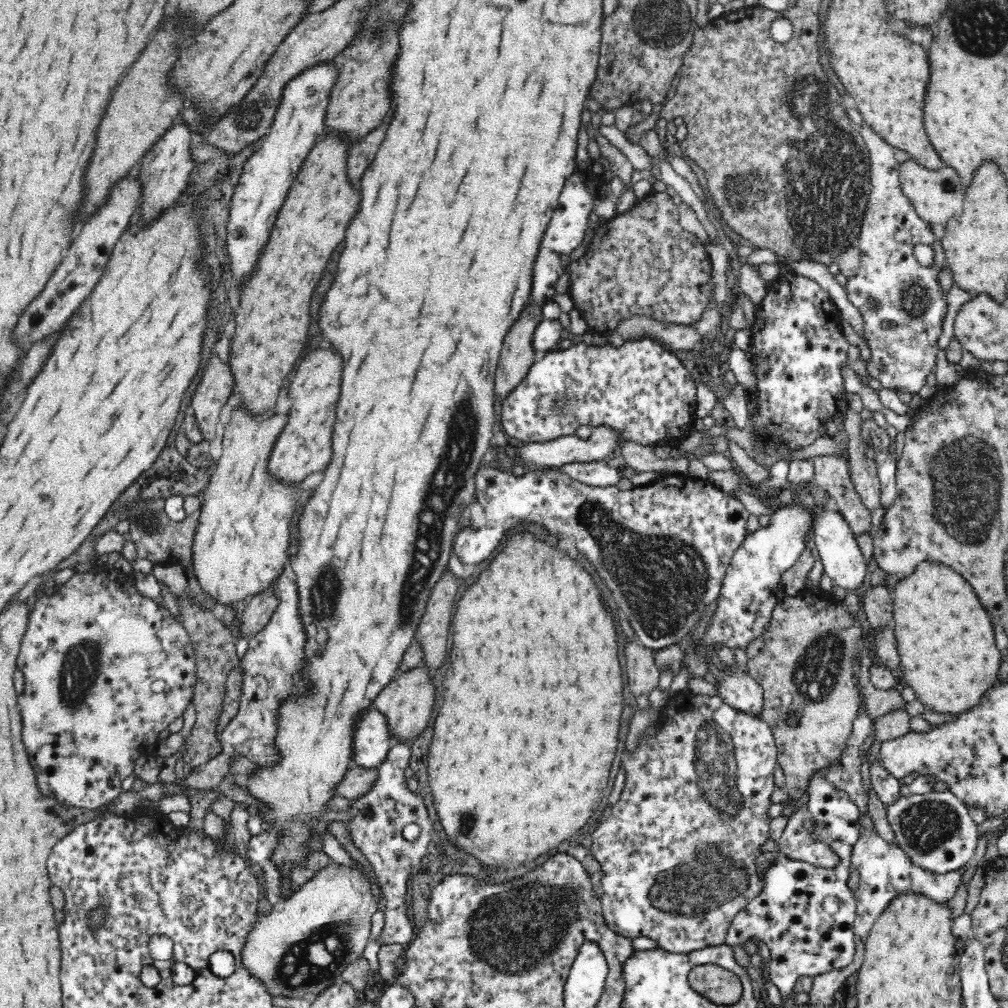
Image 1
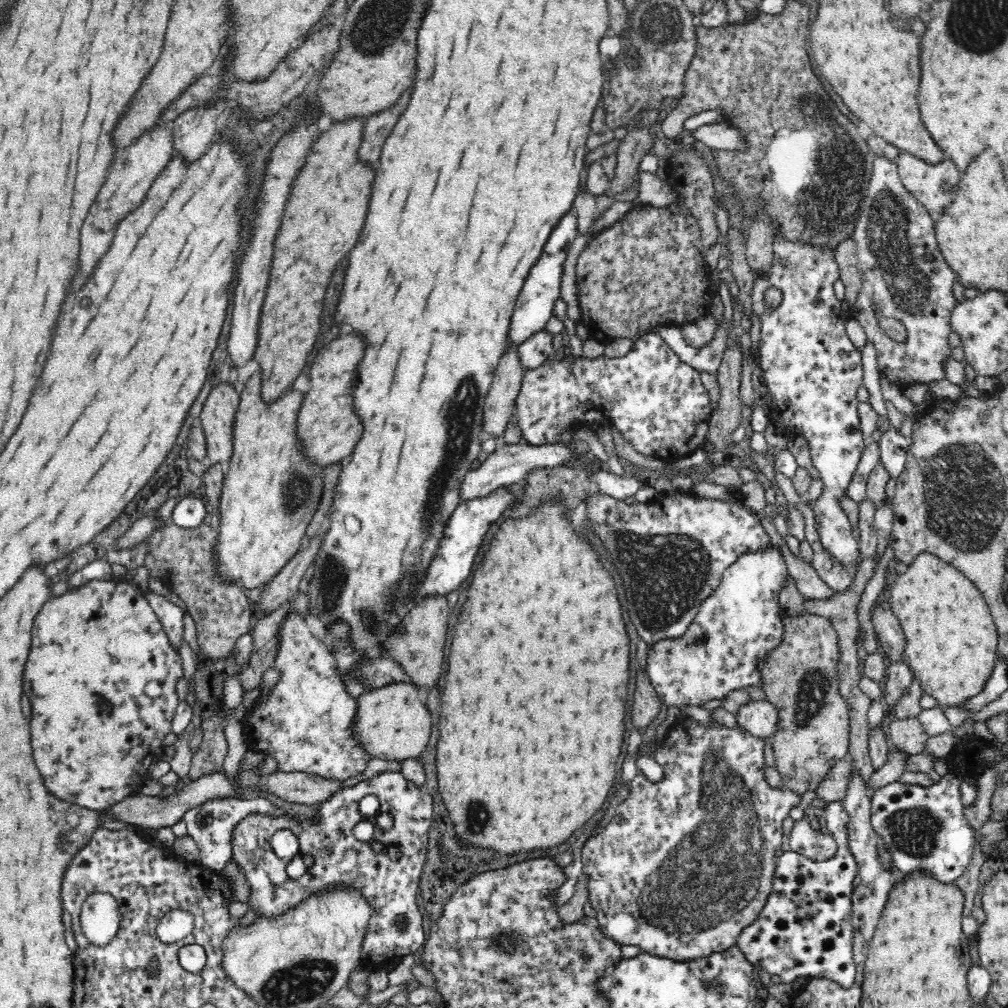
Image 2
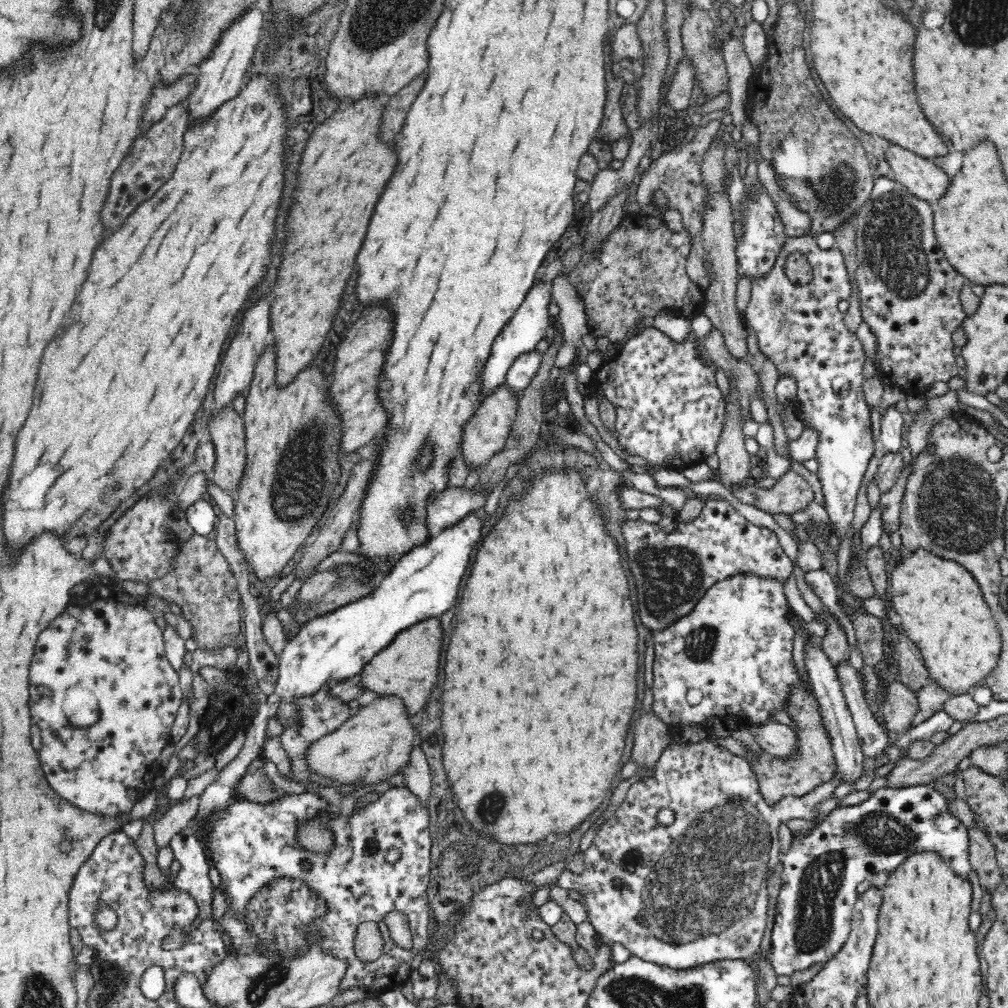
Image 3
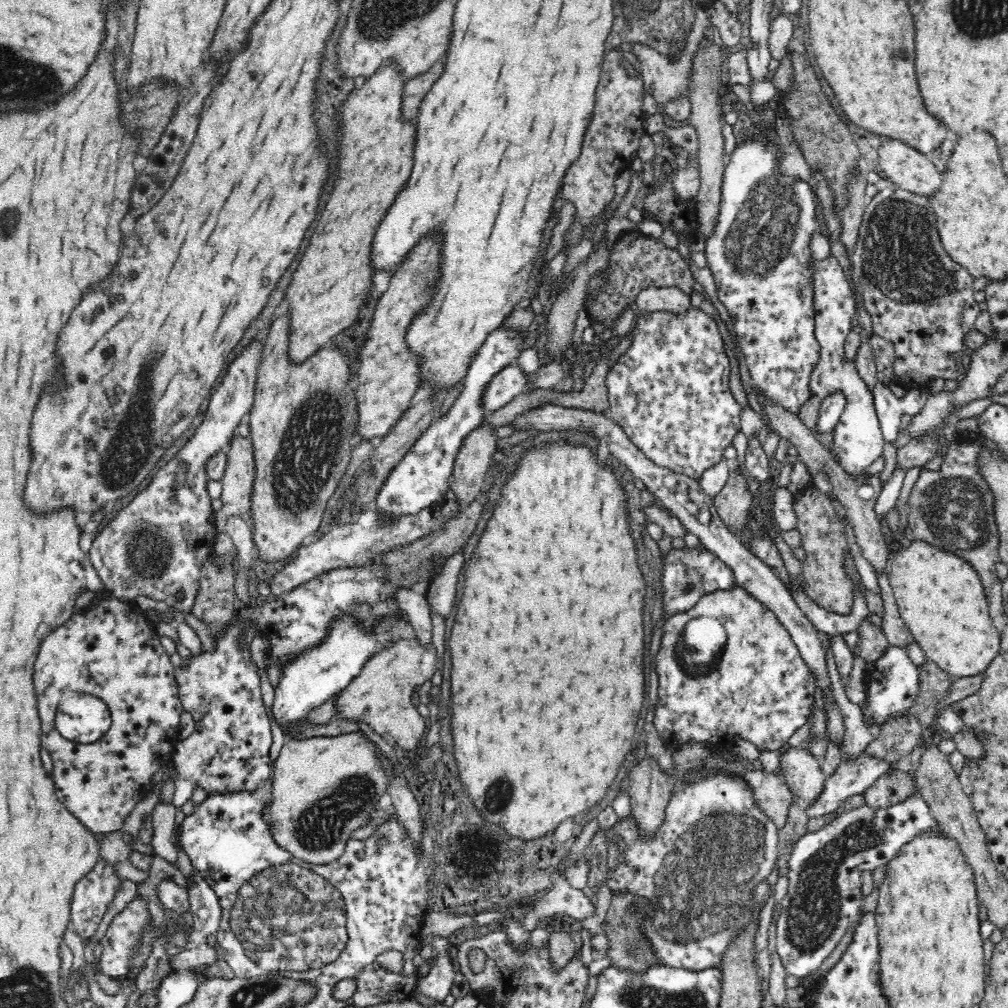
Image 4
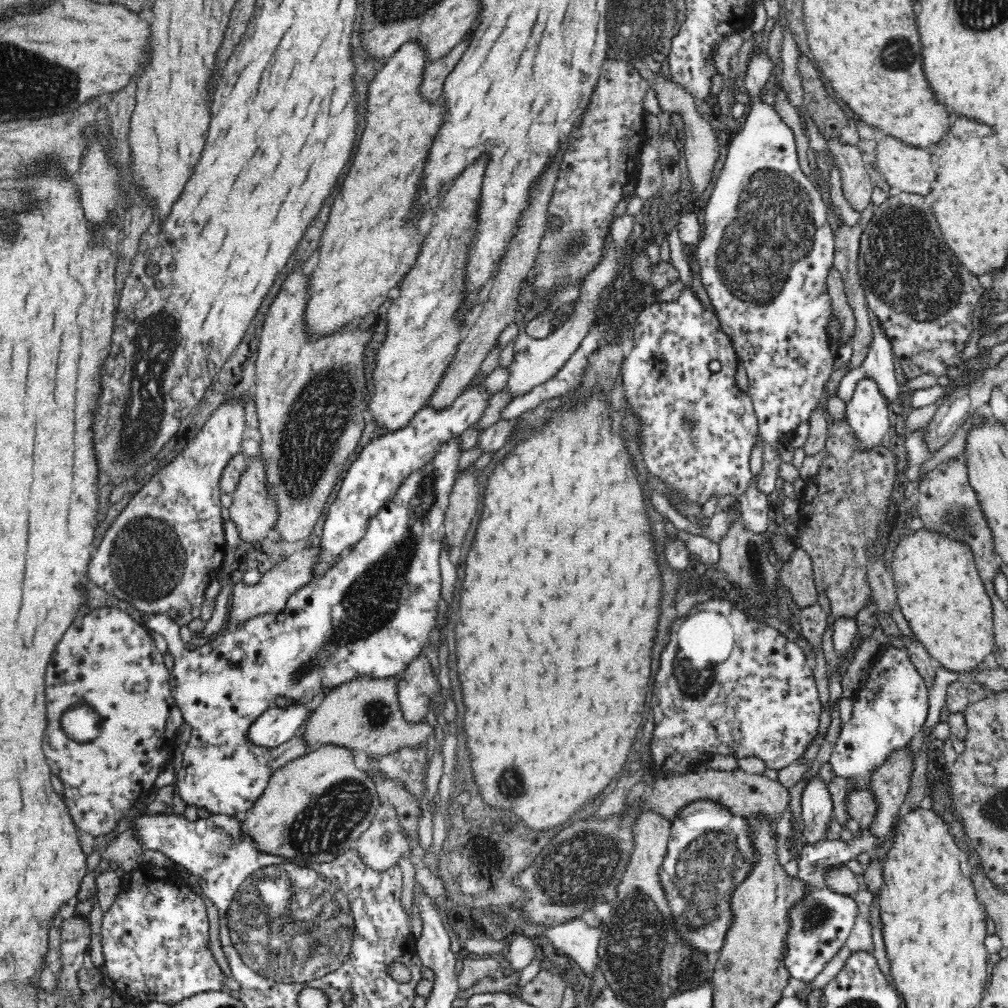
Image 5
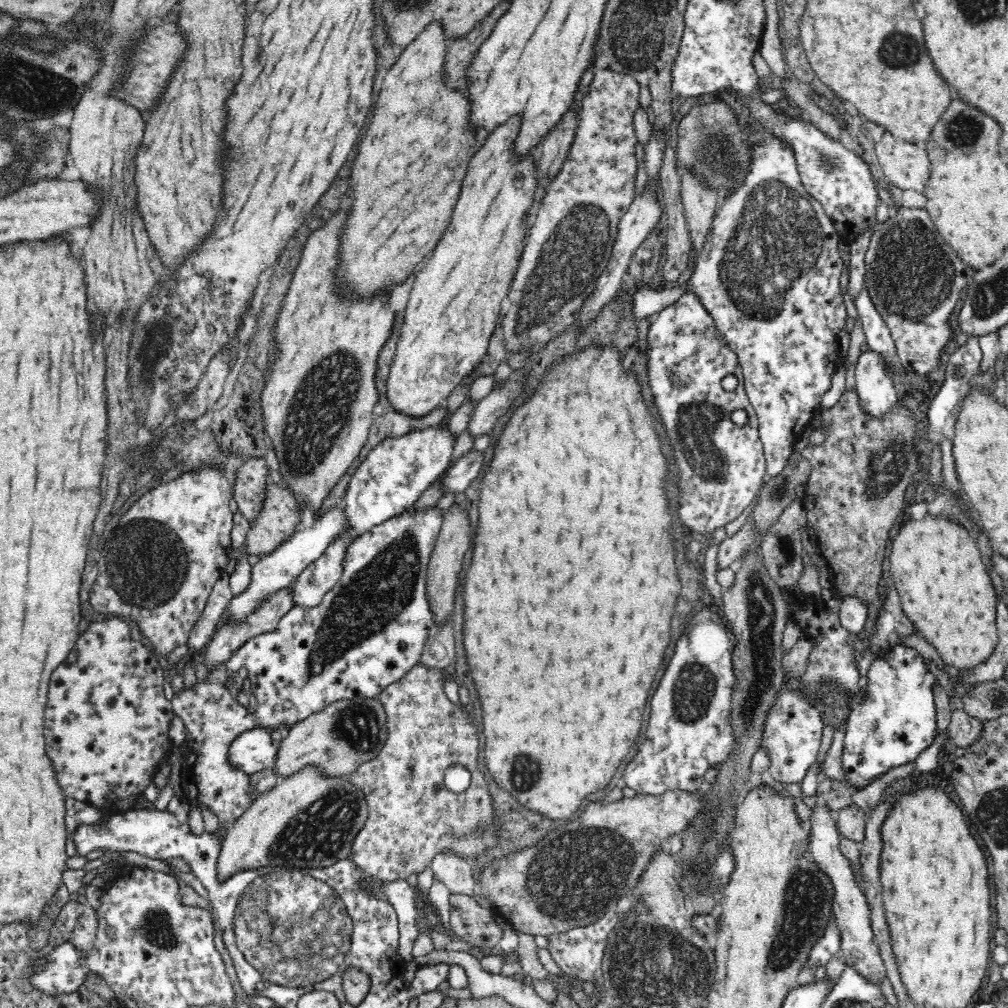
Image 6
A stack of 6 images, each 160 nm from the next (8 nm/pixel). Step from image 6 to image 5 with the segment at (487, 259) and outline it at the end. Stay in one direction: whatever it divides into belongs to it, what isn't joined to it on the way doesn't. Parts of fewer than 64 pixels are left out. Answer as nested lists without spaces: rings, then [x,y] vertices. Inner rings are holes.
[[[480,156],[474,164],[470,164],[470,168],[466,168],[458,176],[454,187],[436,210],[430,232],[426,235],[412,272],[399,284],[400,298],[394,299],[387,310],[388,334],[376,357],[376,368],[372,372],[376,394],[370,399],[368,407],[379,426],[387,428],[388,432],[404,428],[421,408],[427,406],[429,398],[436,392],[442,377],[457,355],[458,345],[462,344],[474,316],[468,316],[472,308],[469,308],[471,302],[467,298],[469,292],[465,280],[468,276],[469,250],[478,236],[486,164],[488,156]]]

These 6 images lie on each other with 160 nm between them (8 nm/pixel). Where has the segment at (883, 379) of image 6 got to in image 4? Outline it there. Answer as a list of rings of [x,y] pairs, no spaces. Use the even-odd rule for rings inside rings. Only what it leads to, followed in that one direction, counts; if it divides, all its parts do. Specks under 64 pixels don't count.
[[[834,256],[826,260],[814,261],[814,310],[816,339],[820,344],[821,355],[818,366],[810,379],[810,388],[814,395],[825,398],[828,394],[841,388],[845,392],[847,403],[834,430],[834,445],[830,450],[836,452],[839,464],[852,477],[863,475],[864,470],[877,458],[883,456],[886,441],[875,409],[873,391],[856,370],[854,361],[843,362],[843,350],[846,338],[854,328],[856,303],[852,289],[842,266]]]

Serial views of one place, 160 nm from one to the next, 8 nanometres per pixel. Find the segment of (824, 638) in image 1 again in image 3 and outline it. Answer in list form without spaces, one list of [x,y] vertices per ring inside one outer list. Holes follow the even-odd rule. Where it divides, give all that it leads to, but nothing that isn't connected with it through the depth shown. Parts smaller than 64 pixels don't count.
[[[802,687],[794,690],[792,698],[786,704],[786,712],[798,726],[798,730],[795,733],[795,736],[798,737],[798,756],[787,761],[774,759],[774,757],[750,760],[750,768],[753,769],[754,774],[757,776],[760,794],[764,797],[766,803],[773,808],[785,796],[806,796],[820,784],[828,782],[837,770],[837,762],[831,750],[831,741],[826,729],[824,729],[824,725],[822,725],[823,719],[813,692],[808,694]]]

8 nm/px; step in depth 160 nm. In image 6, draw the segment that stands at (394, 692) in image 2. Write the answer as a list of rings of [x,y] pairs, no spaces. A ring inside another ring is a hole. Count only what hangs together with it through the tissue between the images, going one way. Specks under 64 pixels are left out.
[[[314,767],[303,768],[292,776],[280,779],[274,788],[256,797],[246,812],[231,823],[222,836],[216,860],[216,879],[222,884],[240,871],[263,872],[284,868],[309,871],[332,866],[350,857],[354,838],[367,819],[368,803],[364,801],[364,793],[360,793],[348,778],[322,777]]]

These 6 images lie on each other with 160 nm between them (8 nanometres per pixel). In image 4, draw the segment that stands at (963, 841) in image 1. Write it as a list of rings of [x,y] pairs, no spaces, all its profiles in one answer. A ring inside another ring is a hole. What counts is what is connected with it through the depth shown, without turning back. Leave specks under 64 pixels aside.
[[[920,793],[910,795],[904,802],[890,808],[873,810],[868,806],[856,808],[852,812],[841,813],[832,822],[828,822],[816,832],[806,833],[798,839],[789,856],[790,872],[788,888],[785,898],[781,902],[781,911],[776,924],[776,948],[785,968],[786,974],[798,978],[808,978],[819,969],[822,962],[830,957],[836,945],[852,922],[858,920],[862,901],[860,891],[860,872],[862,870],[876,870],[884,866],[898,854],[904,844],[910,842],[920,832],[937,832],[941,830],[938,822],[932,817],[928,803]]]

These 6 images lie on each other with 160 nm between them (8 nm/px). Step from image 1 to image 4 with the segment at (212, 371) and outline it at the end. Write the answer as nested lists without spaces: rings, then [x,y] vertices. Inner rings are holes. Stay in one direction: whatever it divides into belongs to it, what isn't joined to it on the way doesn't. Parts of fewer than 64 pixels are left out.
[[[233,436],[227,453],[226,476],[222,477],[221,499],[223,507],[215,513],[215,527],[224,532],[231,516],[252,519],[253,484],[256,479],[253,444],[250,438]]]

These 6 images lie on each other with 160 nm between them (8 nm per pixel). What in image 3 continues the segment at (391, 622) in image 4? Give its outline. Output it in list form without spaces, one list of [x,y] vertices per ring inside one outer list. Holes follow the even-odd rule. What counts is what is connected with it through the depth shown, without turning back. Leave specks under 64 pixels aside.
[[[471,513],[466,515],[449,529],[436,533],[426,545],[415,546],[401,556],[373,593],[332,610],[332,612],[320,614],[303,624],[298,634],[286,643],[279,656],[278,684],[275,686],[274,693],[268,696],[267,703],[258,706],[258,714],[247,724],[248,734],[244,746],[239,754],[219,772],[216,780],[203,790],[200,808],[197,812],[198,817],[206,819],[209,813],[222,811],[229,806],[228,802],[235,796],[235,788],[245,777],[249,764],[260,757],[259,752],[263,751],[263,746],[267,741],[268,721],[275,717],[281,699],[298,702],[302,698],[312,698],[324,686],[334,686],[334,684],[346,682],[348,678],[359,676],[364,665],[368,664],[378,652],[384,650],[403,630],[409,629],[417,622],[440,616],[446,610],[450,610],[452,604],[456,604],[460,580],[468,570],[470,554],[472,554],[472,548],[476,548],[480,528],[482,528],[482,520]]]

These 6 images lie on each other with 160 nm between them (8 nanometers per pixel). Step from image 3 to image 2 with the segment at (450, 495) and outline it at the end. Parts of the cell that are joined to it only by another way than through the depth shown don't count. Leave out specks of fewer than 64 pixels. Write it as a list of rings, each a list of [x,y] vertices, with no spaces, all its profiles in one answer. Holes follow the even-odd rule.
[[[548,443],[542,446],[530,444],[522,445],[505,445],[499,444],[498,448],[486,458],[476,470],[470,470],[462,479],[462,484],[458,486],[460,501],[468,502],[482,497],[489,497],[492,491],[498,487],[510,486],[520,480],[526,479],[526,476],[534,468],[552,469],[558,468],[560,464],[568,462],[574,456],[574,450],[570,446],[558,443]]]

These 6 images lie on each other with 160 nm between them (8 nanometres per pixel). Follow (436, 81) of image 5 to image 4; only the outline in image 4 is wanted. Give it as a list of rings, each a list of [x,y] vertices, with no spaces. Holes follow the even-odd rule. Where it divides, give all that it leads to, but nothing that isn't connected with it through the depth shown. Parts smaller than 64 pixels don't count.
[[[446,56],[434,63],[426,72],[412,77],[405,82],[402,97],[402,114],[408,120],[416,120],[424,97],[430,92],[433,84],[440,78],[445,69]]]

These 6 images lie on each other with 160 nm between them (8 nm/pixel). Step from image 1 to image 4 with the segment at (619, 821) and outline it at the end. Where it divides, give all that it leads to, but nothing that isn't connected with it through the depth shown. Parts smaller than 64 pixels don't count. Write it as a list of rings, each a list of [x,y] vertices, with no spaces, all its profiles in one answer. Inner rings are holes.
[[[862,754],[855,763],[840,763],[834,774],[826,776],[825,787],[814,806],[806,809],[808,817],[838,814],[848,796],[862,795],[872,782],[886,772],[886,768],[888,763],[876,757],[872,759],[868,754]],[[714,773],[701,781],[696,781],[691,785],[682,785],[676,787],[669,800],[668,808],[666,810],[665,821],[661,824],[658,832],[647,841],[640,839],[636,827],[634,827],[634,821],[632,818],[628,818],[624,821],[616,823],[613,827],[610,827],[607,832],[607,838],[609,839],[614,834],[620,834],[620,842],[618,842],[618,848],[621,852],[621,863],[618,869],[609,875],[608,886],[611,892],[618,892],[618,890],[629,890],[638,896],[649,898],[651,904],[650,917],[646,917],[641,922],[641,928],[643,933],[649,940],[650,947],[654,949],[654,953],[661,960],[662,964],[671,966],[674,968],[686,969],[689,971],[701,971],[709,969],[714,964],[720,964],[723,955],[726,951],[730,940],[740,931],[740,928],[744,928],[750,924],[750,920],[754,918],[754,903],[752,903],[752,890],[756,888],[760,880],[766,879],[770,876],[772,868],[777,864],[779,860],[779,828],[772,823],[772,820],[765,816],[754,804],[754,797],[752,797],[752,791],[750,785],[740,779],[740,777],[734,777],[734,775],[724,775],[724,773]]]

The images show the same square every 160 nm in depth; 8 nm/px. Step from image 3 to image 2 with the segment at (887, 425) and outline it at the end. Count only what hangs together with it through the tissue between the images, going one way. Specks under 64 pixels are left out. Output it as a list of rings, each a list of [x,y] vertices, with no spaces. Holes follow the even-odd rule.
[[[893,425],[888,426],[887,430],[883,430],[878,445],[880,460],[892,479],[898,479],[904,472],[908,445],[908,440]]]

